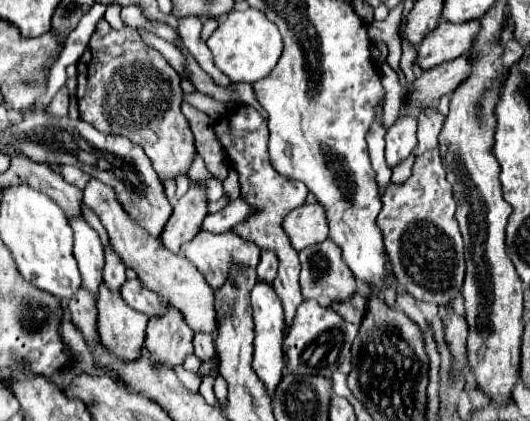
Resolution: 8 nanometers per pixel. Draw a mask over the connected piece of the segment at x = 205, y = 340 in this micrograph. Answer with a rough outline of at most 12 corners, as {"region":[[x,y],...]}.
{"region":[[195,333],[193,349],[201,361],[215,353],[213,335]]}

